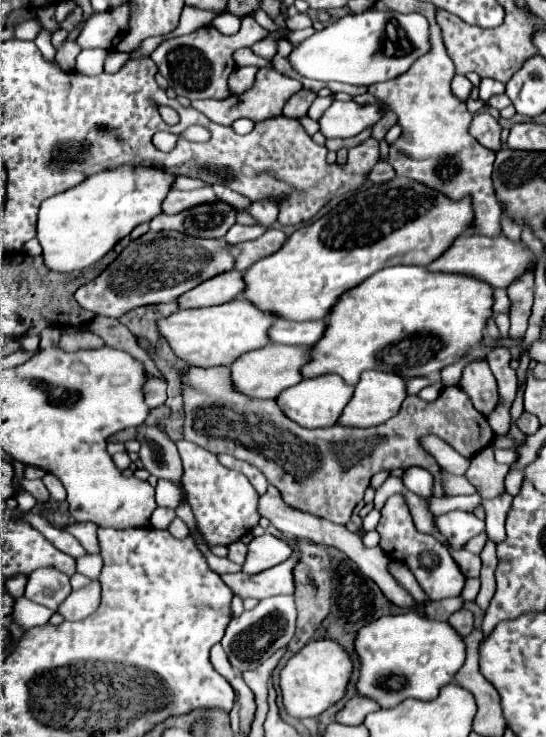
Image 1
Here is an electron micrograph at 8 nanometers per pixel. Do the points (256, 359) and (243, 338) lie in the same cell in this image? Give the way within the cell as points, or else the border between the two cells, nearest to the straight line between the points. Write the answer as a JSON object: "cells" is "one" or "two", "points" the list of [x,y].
{"cells":"two","points":[[228,367],[241,354],[262,348],[266,346],[267,342]]}

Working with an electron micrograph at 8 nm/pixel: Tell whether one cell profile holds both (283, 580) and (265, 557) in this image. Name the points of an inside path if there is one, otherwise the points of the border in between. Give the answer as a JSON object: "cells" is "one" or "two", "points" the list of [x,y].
{"cells":"two","points":[[240,571],[250,575],[258,574],[273,566],[277,566],[277,564],[281,564],[281,562],[285,562],[285,560],[288,560],[293,555]]}

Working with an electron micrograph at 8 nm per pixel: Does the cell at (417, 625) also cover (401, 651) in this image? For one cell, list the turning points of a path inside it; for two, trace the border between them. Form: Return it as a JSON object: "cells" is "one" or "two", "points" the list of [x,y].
{"cells":"one","points":[[409,638]]}

